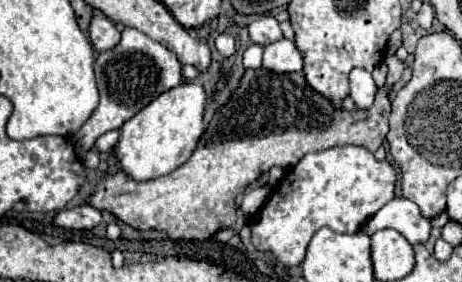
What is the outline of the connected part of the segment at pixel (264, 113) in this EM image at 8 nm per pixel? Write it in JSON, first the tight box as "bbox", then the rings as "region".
{"bbox":[91,55,405,241],"region":[[[387,55],[387,65],[389,65],[389,75],[385,87],[381,87],[375,95],[375,103],[369,109],[337,109],[323,97],[321,93],[315,93],[303,73],[271,73],[267,69],[247,69],[239,89],[233,93],[231,101],[215,113],[213,121],[209,123],[209,129],[205,129],[205,135],[201,137],[197,149],[193,155],[179,165],[175,171],[161,175],[151,181],[133,181],[129,179],[123,171],[115,175],[107,175],[99,181],[97,191],[91,195],[91,205],[95,209],[107,209],[127,225],[149,231],[167,231],[171,239],[189,239],[189,241],[205,241],[211,235],[215,235],[219,229],[233,227],[235,225],[235,197],[243,193],[261,173],[267,173],[273,165],[277,167],[293,167],[305,153],[329,149],[335,145],[363,145],[369,151],[377,151],[377,147],[383,143],[387,135],[387,125],[389,125],[389,113],[391,113],[391,101],[389,93],[393,85],[399,81],[403,75],[405,65],[395,57]]]}

